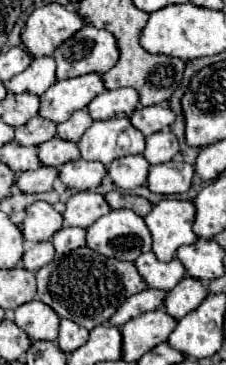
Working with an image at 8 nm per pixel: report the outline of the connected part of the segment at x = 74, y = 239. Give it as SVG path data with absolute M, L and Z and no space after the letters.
M63 226L59 232L53 234L51 244L55 246L57 254L65 254L65 252L71 252L75 248L81 248L85 244L85 230Z

